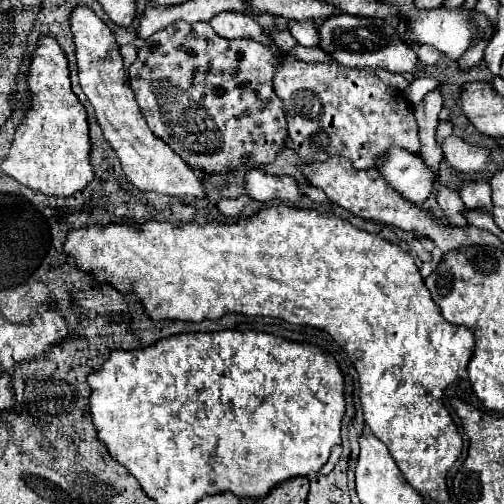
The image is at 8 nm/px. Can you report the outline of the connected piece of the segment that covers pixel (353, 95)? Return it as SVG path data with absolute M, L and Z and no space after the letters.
M225 10L209 22L213 30L223 36L223 38L251 38L261 42L263 46L269 46L273 54L277 54L279 66L273 76L273 88L275 94L283 100L285 116L287 116L287 128L289 128L289 148L295 150L295 154L301 158L301 162L323 162L325 158L331 158L333 154L345 156L353 162L353 166L361 170L369 170L377 166L377 158L391 150L393 146L419 152L421 150L421 140L419 140L419 128L413 116L413 106L411 102L399 94L393 94L377 76L373 70L349 70L341 64L323 64L323 62L301 62L295 56L283 52L275 40L261 30L257 22L253 22L245 14L237 14L235 10Z

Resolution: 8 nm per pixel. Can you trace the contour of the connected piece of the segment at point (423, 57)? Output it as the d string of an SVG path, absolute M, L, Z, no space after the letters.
M417 46L417 48L413 48L413 50L415 50L415 54L417 54L417 58L419 58L419 62L421 62L423 66L435 64L435 62L439 62L441 58L445 58L445 54L441 54L439 50L433 50L433 46Z

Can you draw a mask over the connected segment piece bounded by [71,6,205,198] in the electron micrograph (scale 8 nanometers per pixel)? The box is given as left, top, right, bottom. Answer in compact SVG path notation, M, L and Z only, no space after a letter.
M85 6L73 10L71 32L75 40L75 56L77 56L81 88L95 108L95 116L103 130L105 140L113 146L113 150L121 160L127 180L133 182L141 192L203 198L205 196L203 178L197 176L161 138L157 138L149 130L133 98L131 88L125 84L123 56L119 52L119 44L115 42L113 32L105 26L101 18L97 18L93 10Z

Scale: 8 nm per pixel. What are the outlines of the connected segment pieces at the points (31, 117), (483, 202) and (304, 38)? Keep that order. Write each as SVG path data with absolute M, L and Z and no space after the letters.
M39 38L39 48L31 58L27 80L33 96L33 106L15 132L15 140L3 164L5 174L29 186L31 190L49 196L71 196L73 192L85 188L93 178L89 164L91 144L85 108L71 92L67 58L63 56L55 38Z
M467 182L459 192L467 210L483 210L491 214L493 200L491 200L491 186L487 182Z
M289 22L289 32L301 46L319 46L319 30L315 22Z

